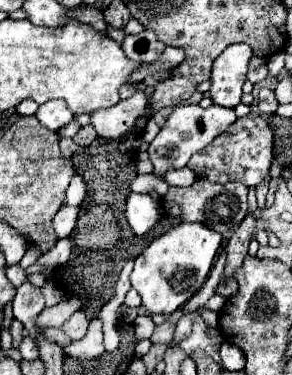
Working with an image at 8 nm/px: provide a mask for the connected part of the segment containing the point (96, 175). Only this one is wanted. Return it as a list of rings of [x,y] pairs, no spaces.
[[[83,126],[73,136],[75,144],[87,146],[83,152],[73,154],[73,166],[77,174],[83,176],[87,186],[87,198],[79,206],[81,208],[79,218],[71,234],[75,244],[71,260],[61,268],[55,268],[51,274],[51,278],[63,288],[67,296],[75,296],[83,302],[81,310],[87,312],[89,318],[95,318],[101,306],[115,296],[115,284],[125,262],[137,258],[149,244],[149,240],[135,236],[125,218],[125,200],[131,194],[129,186],[131,180],[137,176],[135,154],[133,152],[121,154],[119,150],[121,140],[103,140],[103,138],[95,140],[95,138],[97,132],[91,126]]]

